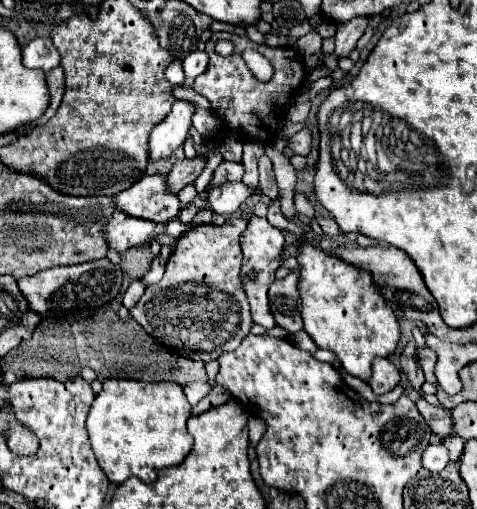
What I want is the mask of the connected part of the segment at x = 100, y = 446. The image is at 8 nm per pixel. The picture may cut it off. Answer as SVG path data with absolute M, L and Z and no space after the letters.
M109 378L103 382L103 390L95 396L95 402L89 410L89 416L87 416L87 434L89 434L89 440L91 440L91 448L95 452L95 458L99 460L99 466L105 470L107 478L115 484L121 484L123 480L127 480L129 476L137 476L139 480L145 480L145 482L153 482L157 478L157 472L161 468L167 468L167 466L177 466L185 460L185 456L191 452L191 446L193 446L193 438L191 434L187 432L187 418L191 416L191 404L187 402L185 398L185 392L183 392L183 386L177 384L177 382L139 382L139 380L117 380L117 378Z

